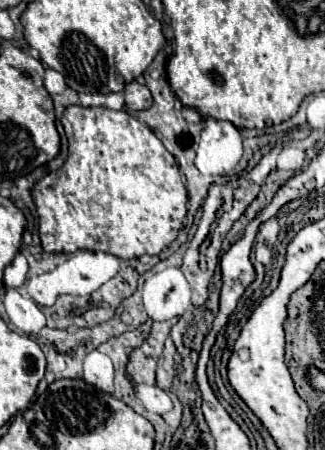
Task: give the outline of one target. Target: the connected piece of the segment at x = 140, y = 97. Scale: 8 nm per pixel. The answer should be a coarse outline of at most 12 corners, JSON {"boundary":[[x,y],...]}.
{"boundary":[[139,82],[125,86],[125,106],[131,112],[153,104],[151,92]]}

